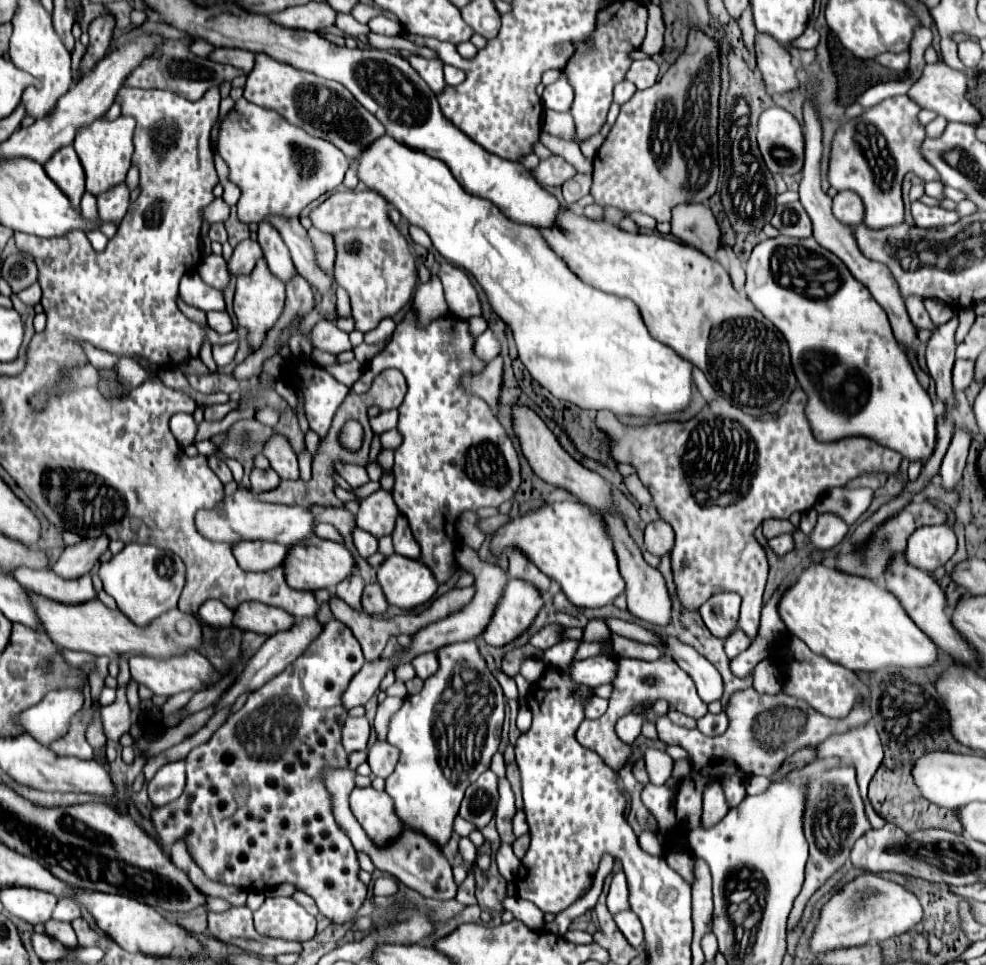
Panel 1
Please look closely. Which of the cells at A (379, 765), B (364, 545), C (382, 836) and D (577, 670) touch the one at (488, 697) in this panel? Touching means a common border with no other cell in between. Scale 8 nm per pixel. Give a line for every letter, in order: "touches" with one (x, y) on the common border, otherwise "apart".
A: touches (398, 757)
B: apart
C: touches (393, 807)
D: apart

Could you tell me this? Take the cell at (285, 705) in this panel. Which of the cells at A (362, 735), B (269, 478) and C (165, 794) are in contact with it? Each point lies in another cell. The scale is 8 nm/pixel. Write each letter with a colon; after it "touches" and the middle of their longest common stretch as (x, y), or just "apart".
A: touches (341, 736)
B: apart
C: touches (182, 791)

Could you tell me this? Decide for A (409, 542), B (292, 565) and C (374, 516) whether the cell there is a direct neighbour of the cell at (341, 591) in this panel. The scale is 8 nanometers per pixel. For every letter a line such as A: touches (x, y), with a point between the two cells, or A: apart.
A: apart
B: touches (343, 580)
C: apart

